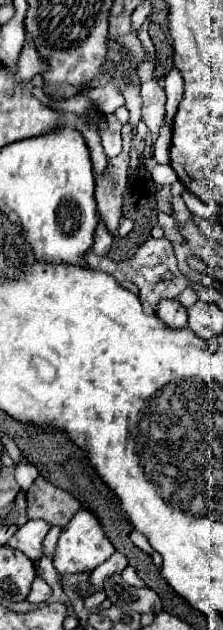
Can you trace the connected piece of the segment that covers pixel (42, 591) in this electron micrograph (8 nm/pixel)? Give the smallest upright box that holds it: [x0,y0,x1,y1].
[27,575,51,603]

